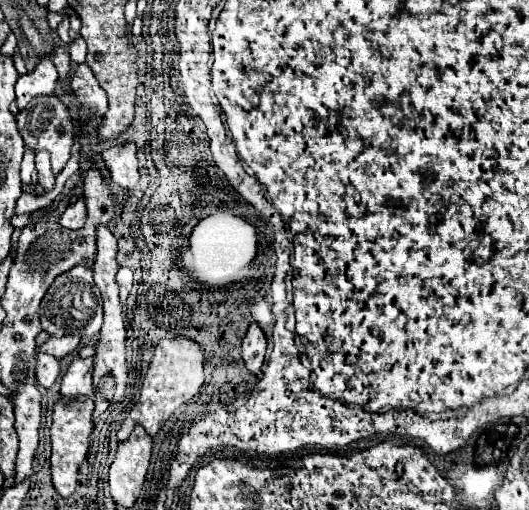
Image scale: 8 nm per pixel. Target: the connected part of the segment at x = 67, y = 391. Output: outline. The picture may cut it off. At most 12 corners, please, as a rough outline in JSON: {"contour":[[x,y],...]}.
{"contour":[[75,358],[61,396],[93,396],[93,358]]}

